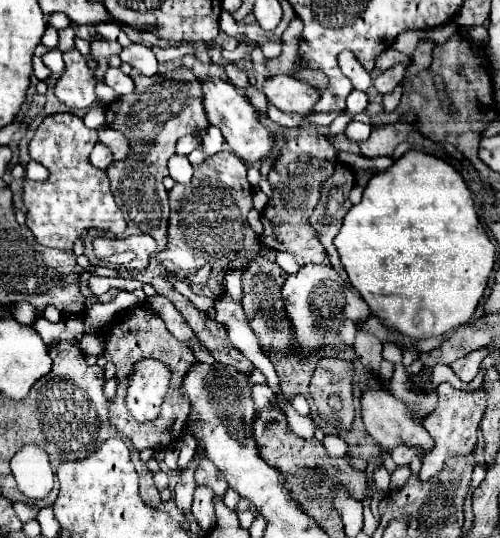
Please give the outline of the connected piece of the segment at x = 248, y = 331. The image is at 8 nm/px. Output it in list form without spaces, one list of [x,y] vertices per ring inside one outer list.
[[[222,294],[218,300],[216,300],[216,322],[220,322],[226,330],[228,330],[228,336],[230,336],[230,342],[234,348],[238,348],[254,366],[262,368],[262,374],[266,376],[266,384],[278,393],[277,404],[283,409],[287,400],[281,394],[279,378],[276,376],[276,370],[270,362],[268,356],[264,356],[260,344],[258,344],[258,338],[254,336],[252,328],[248,326],[248,320],[246,320],[246,314],[242,310],[240,304],[232,302],[228,294]]]

